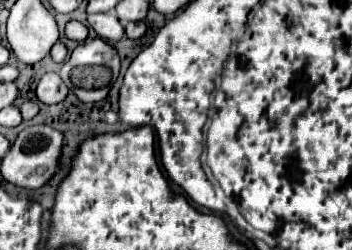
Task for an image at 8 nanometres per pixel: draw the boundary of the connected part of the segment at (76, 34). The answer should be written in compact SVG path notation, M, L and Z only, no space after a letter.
M70 21L66 25L66 37L72 41L84 41L88 37L88 27L80 21Z

